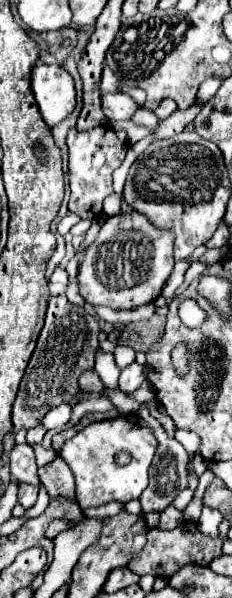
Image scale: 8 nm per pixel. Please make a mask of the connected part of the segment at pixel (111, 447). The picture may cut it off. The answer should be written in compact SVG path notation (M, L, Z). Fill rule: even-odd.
M126 415L116 419L106 419L100 423L92 423L72 439L68 439L60 451L60 457L72 469L76 479L76 499L80 509L100 507L112 501L128 503L138 499L140 493L148 487L148 469L154 459L156 439L150 433L150 427L140 415ZM118 451L128 451L132 461L124 467L114 463L114 455Z

